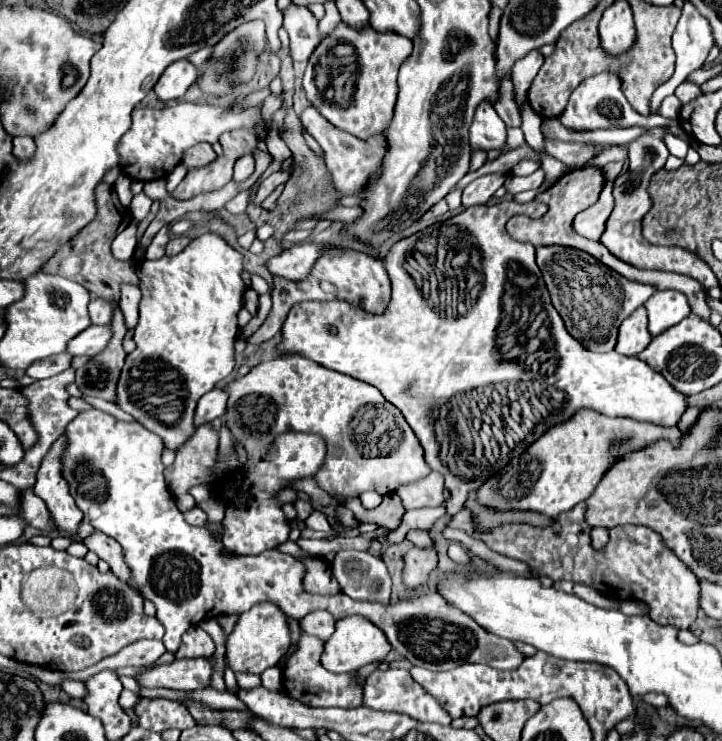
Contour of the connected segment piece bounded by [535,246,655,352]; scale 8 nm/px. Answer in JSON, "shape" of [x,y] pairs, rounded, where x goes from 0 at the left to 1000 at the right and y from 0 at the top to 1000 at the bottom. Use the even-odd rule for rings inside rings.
{"shape":[[[749,332],[747,340],[741,340],[741,351],[785,448],[821,475],[846,475],[852,470],[860,435],[907,394],[904,386],[874,381],[805,337]]]}

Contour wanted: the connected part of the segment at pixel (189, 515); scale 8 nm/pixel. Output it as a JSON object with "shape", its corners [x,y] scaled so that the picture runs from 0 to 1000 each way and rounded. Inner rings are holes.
{"shape":[[[270,683],[270,686],[262,688],[262,691],[256,691],[256,702],[259,702],[262,707],[267,707],[267,710],[281,710],[281,713],[287,713],[287,715],[289,715],[289,710],[292,710],[287,694],[284,694],[276,683]]]}

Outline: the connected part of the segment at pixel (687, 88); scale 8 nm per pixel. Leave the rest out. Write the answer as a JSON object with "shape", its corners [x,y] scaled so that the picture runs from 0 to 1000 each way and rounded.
{"shape":[[[949,108],[936,119],[934,127],[940,132],[943,140],[949,142],[958,136],[961,132],[965,132],[965,130],[970,130],[972,123],[970,116]]]}

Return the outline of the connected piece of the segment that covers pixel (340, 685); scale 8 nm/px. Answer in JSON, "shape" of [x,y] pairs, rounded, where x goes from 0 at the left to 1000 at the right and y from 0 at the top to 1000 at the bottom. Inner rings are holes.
{"shape":[[[420,850],[414,853],[414,864],[409,877],[392,893],[392,928],[400,942],[431,953],[431,955],[494,955],[503,947],[503,920],[492,910],[461,910],[453,907],[442,888],[447,880],[447,864],[439,858],[428,858]]]}

